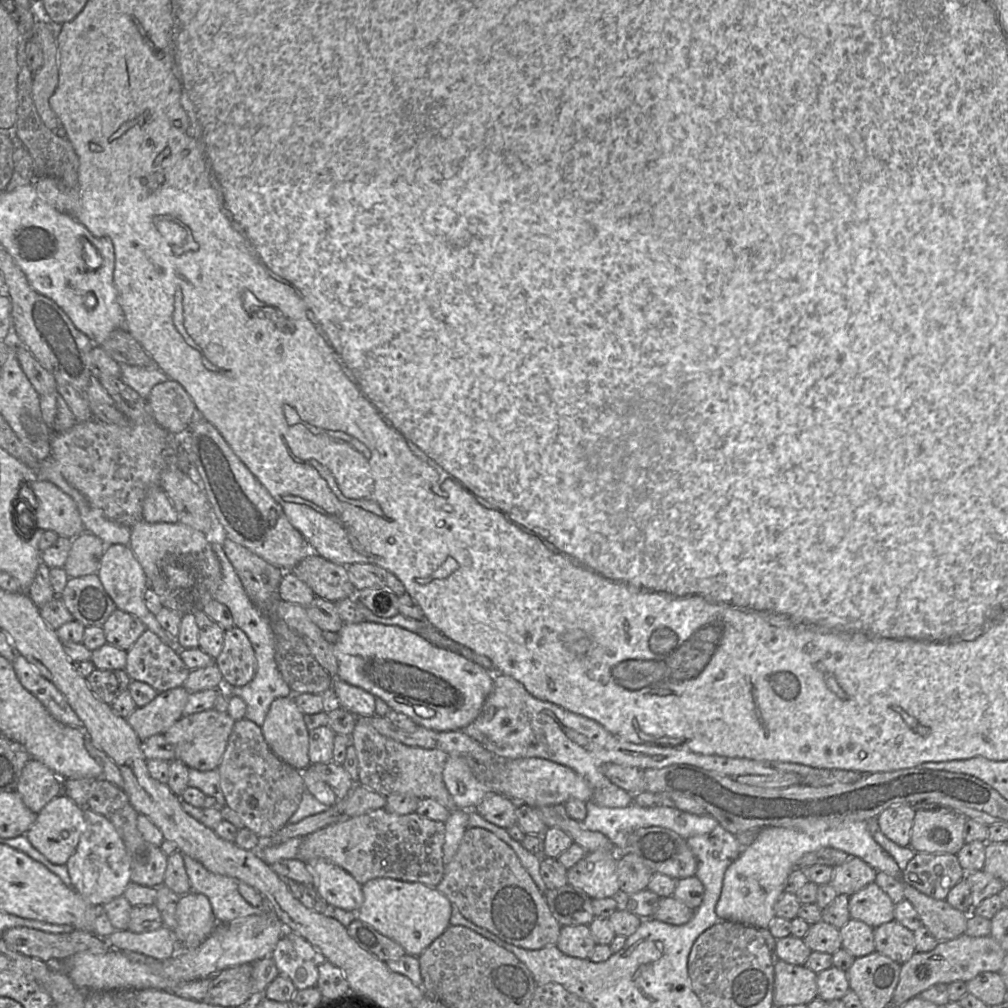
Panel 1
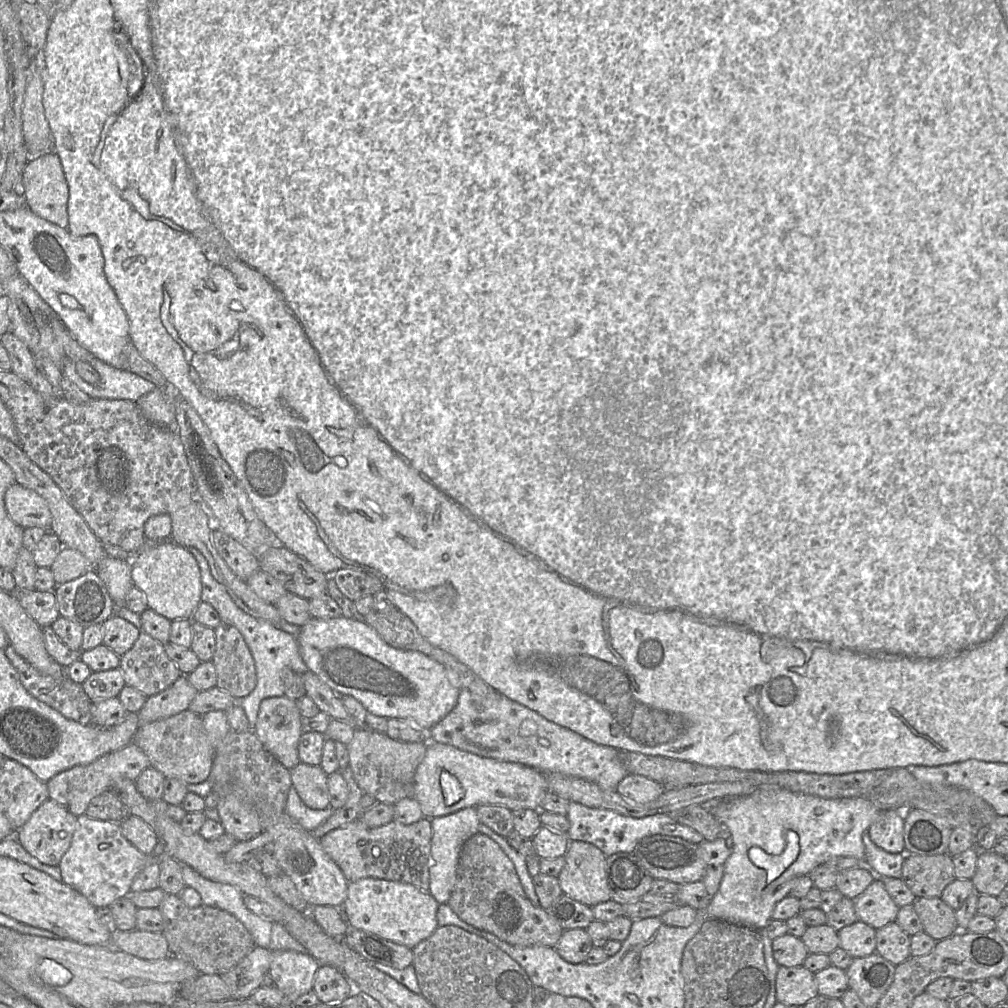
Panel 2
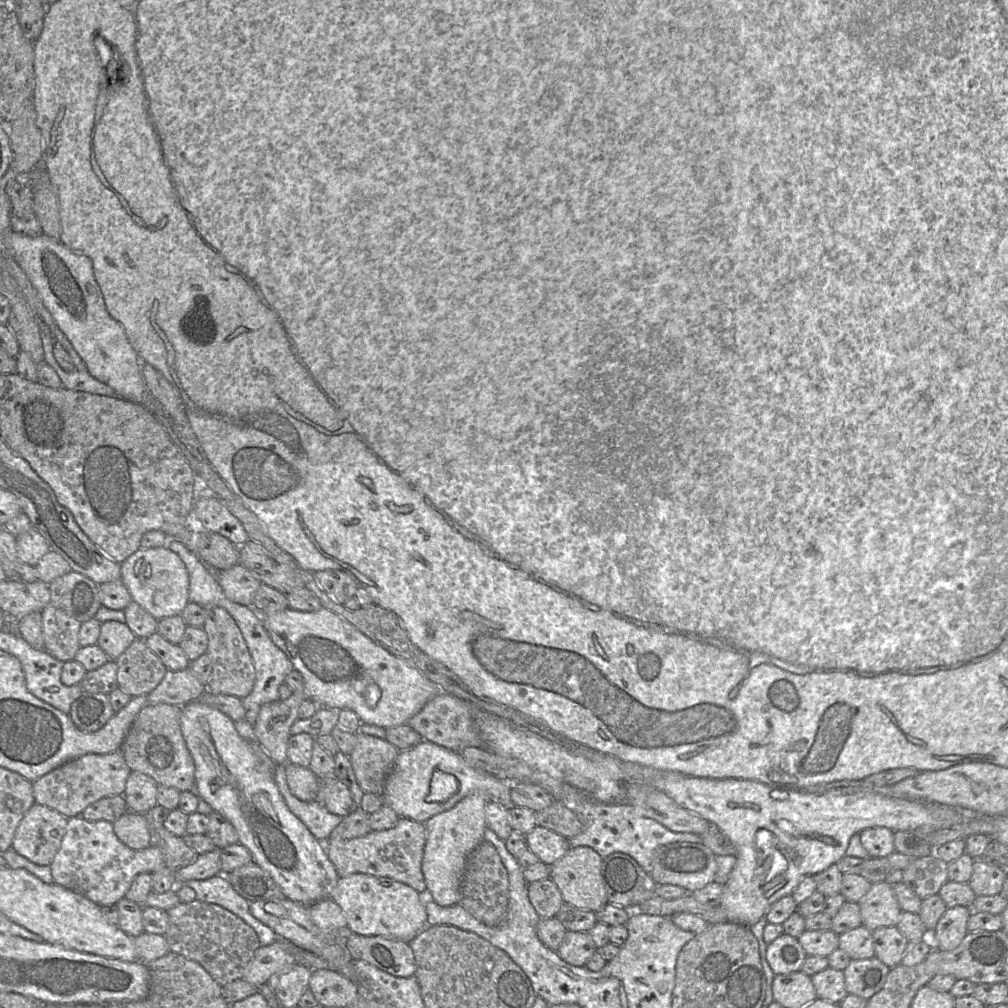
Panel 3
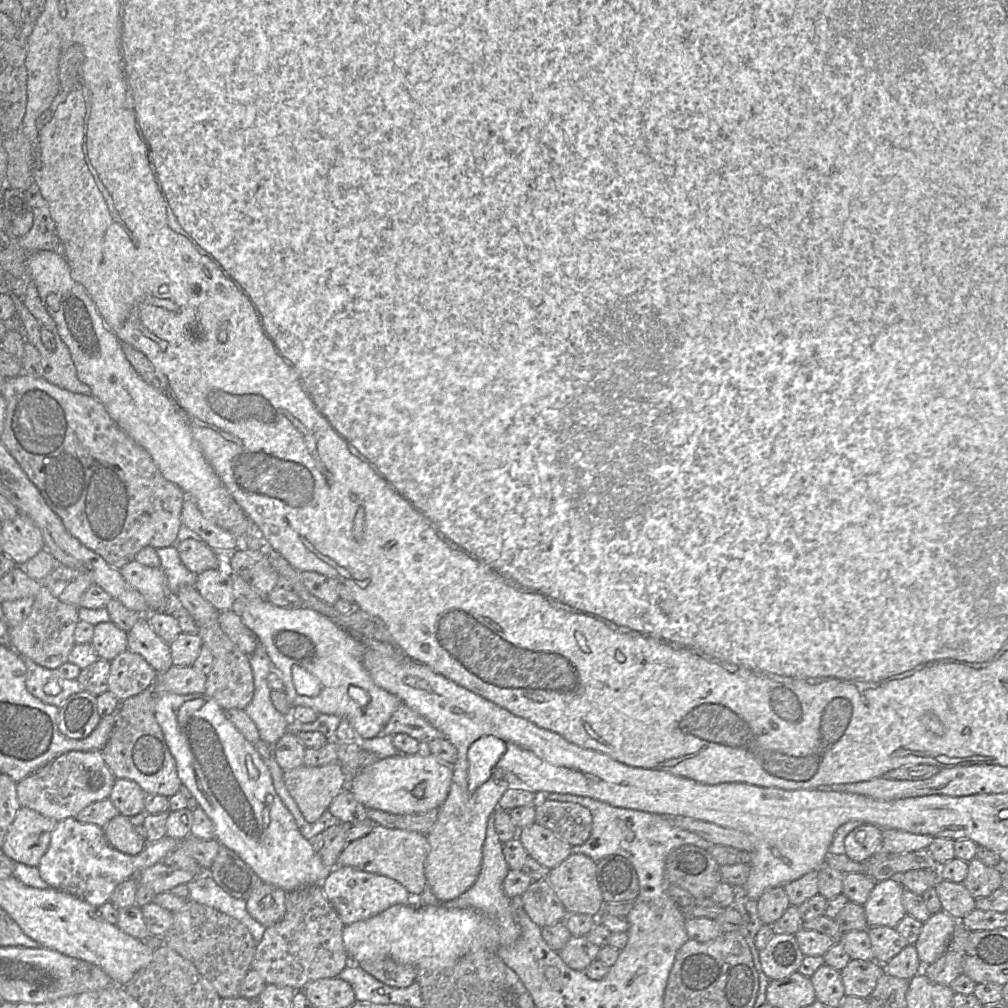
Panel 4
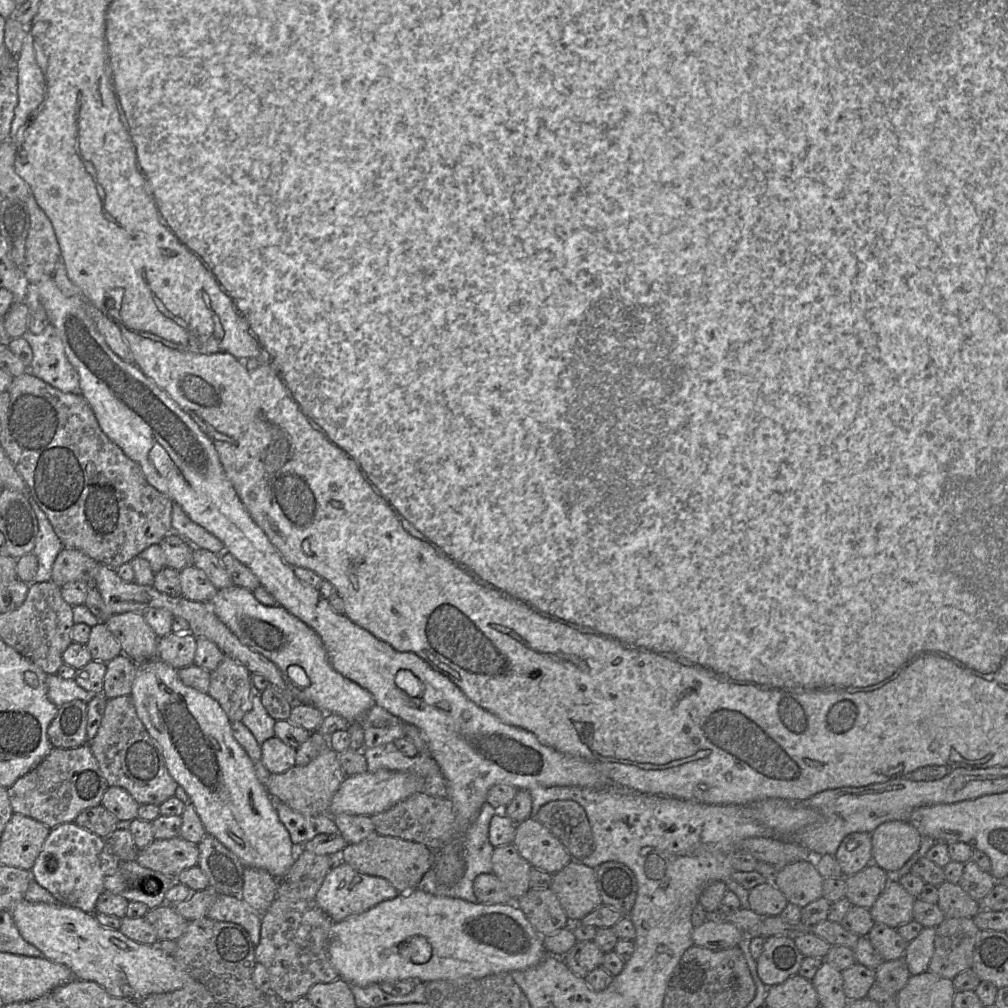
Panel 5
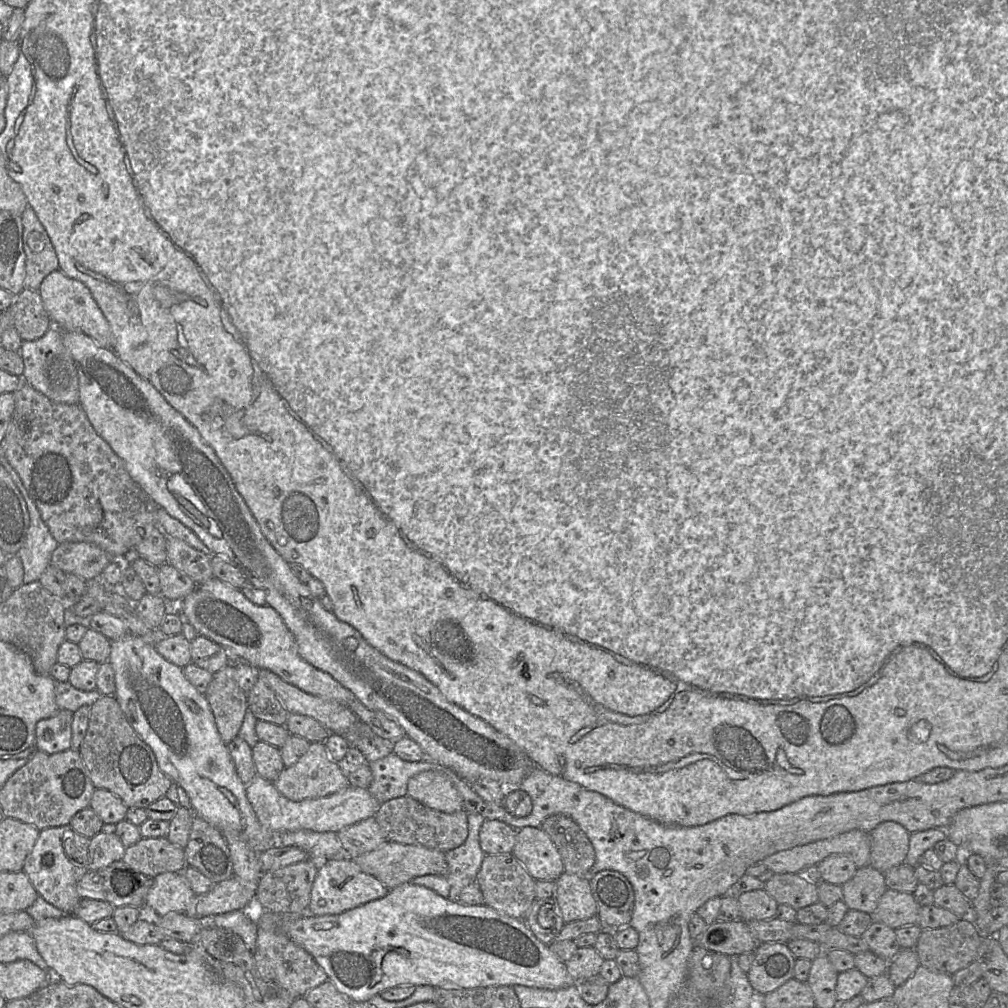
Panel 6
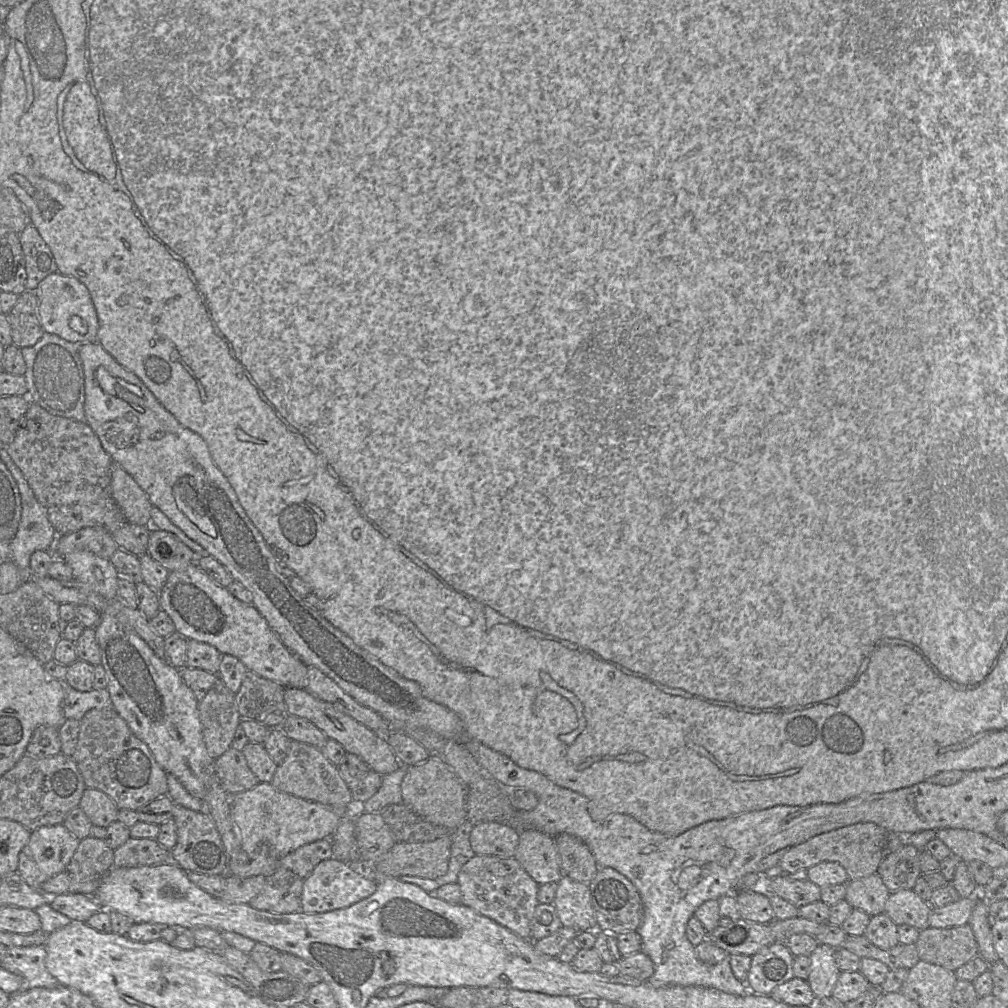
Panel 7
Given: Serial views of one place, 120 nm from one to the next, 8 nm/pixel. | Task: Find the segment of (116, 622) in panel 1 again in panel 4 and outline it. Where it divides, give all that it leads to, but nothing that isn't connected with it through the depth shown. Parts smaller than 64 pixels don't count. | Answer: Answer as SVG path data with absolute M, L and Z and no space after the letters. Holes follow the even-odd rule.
M110 621L99 623L94 627L91 645L99 659L111 661L128 649L127 632Z

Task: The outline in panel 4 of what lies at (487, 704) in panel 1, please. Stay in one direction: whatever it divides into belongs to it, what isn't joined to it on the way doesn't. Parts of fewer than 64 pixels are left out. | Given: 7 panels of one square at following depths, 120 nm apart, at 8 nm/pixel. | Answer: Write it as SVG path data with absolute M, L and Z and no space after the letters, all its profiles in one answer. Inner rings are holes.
M401 704L393 713L378 736L393 736L397 733L408 734L422 744L426 744L434 739L444 738L443 734L425 718L404 704Z

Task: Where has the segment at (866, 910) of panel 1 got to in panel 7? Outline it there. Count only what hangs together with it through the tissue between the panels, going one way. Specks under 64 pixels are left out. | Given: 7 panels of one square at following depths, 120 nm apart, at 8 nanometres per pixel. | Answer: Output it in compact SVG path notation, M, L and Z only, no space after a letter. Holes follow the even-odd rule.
M901 889L890 893L884 913L896 925L910 925L923 930L929 927L929 914L932 906L923 900L913 889Z

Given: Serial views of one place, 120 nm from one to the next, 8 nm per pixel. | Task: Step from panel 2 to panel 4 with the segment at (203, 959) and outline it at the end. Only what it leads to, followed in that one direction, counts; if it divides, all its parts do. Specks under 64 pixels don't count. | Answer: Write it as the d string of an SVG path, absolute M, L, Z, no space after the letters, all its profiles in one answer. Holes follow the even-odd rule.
M188 901L185 907L173 913L173 924L164 936L164 942L167 947L192 962L221 998L239 997L239 986L251 969L257 946L244 924L193 901Z

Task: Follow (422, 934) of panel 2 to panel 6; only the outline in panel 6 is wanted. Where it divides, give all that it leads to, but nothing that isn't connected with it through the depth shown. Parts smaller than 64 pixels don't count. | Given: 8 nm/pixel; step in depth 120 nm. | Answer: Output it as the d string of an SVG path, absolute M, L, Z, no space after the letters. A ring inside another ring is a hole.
M345 856L328 860L318 868L307 913L314 916L337 915L370 901L383 898L389 889L378 879L364 873L353 859Z

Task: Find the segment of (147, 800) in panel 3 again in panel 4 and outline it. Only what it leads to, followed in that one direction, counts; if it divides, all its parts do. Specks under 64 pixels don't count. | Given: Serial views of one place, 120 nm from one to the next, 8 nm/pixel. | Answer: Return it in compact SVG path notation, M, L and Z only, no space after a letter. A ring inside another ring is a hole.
M117 778L108 799L112 801L119 814L132 817L144 811L145 796L146 793L136 782Z

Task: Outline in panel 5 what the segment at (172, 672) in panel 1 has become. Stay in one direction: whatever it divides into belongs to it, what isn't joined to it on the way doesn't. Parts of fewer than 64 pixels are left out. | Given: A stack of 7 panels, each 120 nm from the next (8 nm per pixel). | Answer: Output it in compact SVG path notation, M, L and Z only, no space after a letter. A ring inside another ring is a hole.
M123 653L107 662L102 694L107 699L129 695L136 669L137 664Z

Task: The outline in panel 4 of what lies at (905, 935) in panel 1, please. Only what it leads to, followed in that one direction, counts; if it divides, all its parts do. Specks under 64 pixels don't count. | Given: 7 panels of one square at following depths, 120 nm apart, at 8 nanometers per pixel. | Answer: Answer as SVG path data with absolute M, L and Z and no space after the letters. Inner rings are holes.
M869 927L868 935L872 944L874 960L882 965L889 962L908 945L907 940L898 933L895 927Z

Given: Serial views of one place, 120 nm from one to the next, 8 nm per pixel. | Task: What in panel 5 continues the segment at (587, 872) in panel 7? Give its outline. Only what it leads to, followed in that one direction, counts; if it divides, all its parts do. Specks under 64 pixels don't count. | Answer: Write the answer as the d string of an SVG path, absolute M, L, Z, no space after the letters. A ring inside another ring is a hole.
M572 800L543 805L534 819L548 829L567 849L573 860L582 860L593 851L593 834L587 814Z

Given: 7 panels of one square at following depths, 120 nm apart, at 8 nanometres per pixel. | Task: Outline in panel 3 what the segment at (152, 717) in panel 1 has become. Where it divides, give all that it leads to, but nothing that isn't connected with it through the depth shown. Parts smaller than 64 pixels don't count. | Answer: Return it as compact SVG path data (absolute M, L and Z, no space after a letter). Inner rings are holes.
M190 668L168 670L161 682L147 694L147 703L184 706L199 700L205 692L206 685L197 679Z

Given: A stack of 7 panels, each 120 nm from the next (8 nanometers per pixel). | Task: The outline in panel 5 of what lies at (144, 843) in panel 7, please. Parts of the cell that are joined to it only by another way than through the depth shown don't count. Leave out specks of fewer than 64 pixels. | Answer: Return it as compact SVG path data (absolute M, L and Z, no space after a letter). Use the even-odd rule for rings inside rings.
M180 836L169 839L154 839L145 848L137 851L135 861L145 868L170 877L198 863L198 845Z

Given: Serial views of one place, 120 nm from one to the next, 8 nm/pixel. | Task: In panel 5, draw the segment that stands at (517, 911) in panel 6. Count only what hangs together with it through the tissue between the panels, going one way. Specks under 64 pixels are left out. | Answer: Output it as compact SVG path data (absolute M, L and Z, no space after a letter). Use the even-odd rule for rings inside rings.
M514 844L495 847L492 873L508 891L511 902L517 901L530 888L531 865L519 854Z

